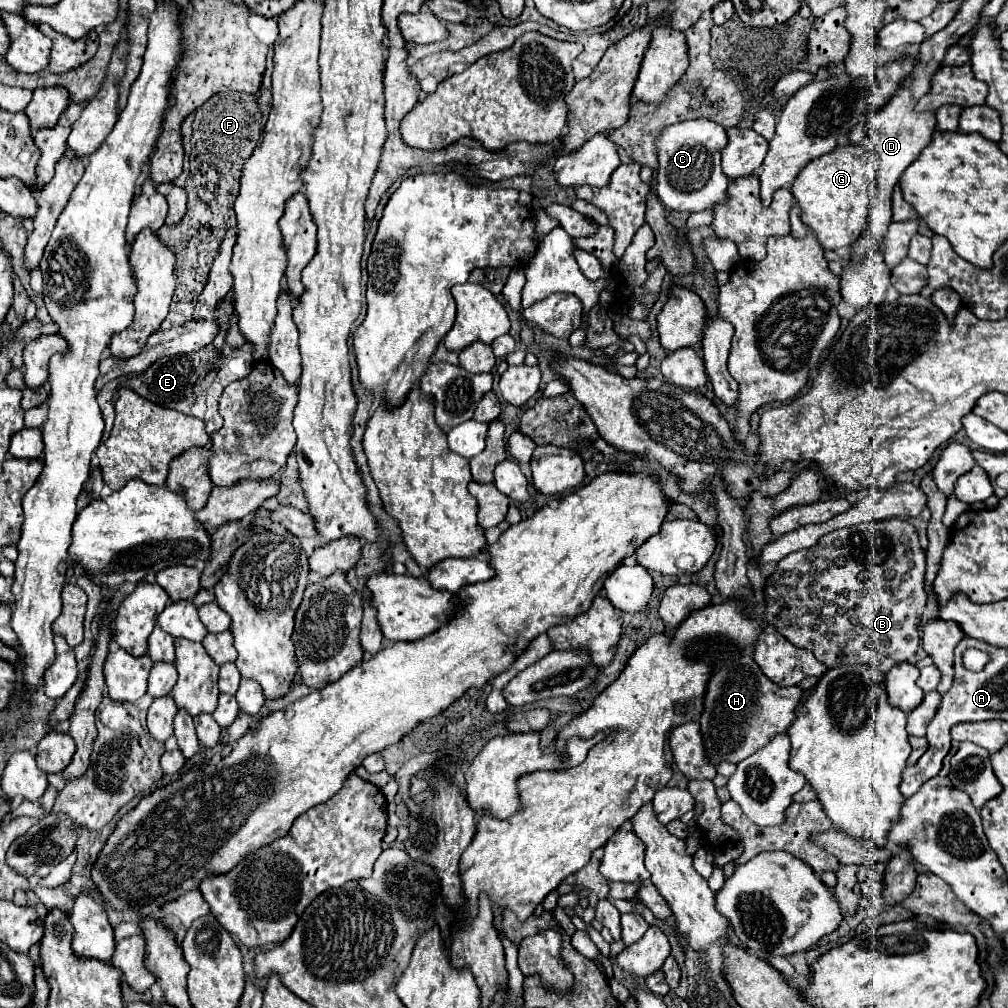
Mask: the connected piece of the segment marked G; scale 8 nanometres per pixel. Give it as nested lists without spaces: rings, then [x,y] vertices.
[[[857,144],[837,146],[827,156],[813,160],[805,166],[791,186],[795,200],[801,206],[801,220],[815,232],[825,250],[849,248],[867,228],[869,196],[865,176],[865,148]]]

